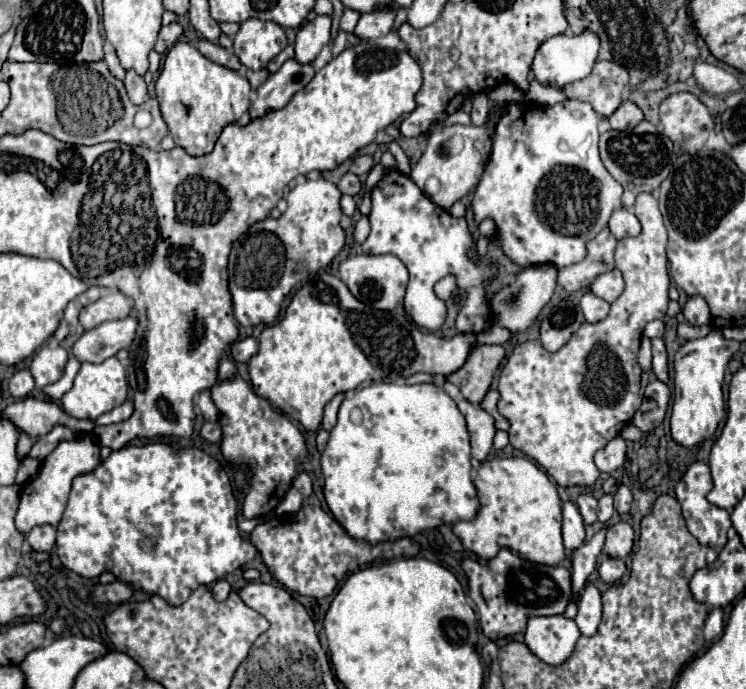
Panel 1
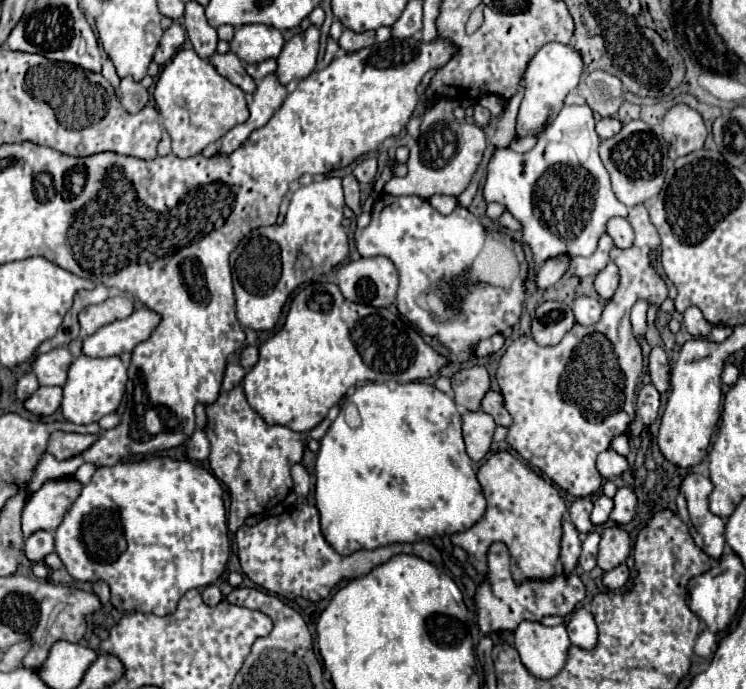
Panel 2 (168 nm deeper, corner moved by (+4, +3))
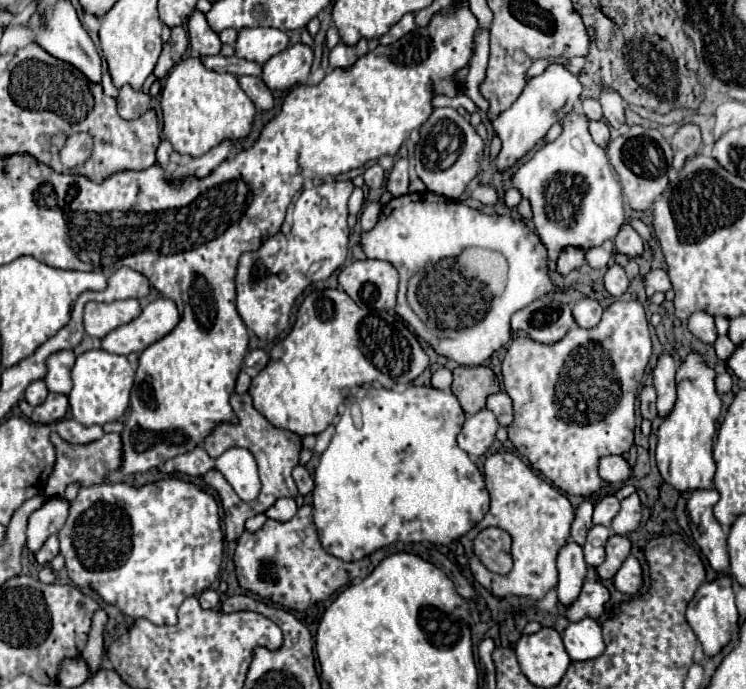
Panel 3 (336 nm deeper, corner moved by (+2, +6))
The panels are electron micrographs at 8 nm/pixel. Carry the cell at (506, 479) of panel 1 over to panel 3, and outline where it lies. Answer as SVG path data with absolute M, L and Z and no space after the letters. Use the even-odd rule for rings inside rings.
M500 451L490 455L484 463L484 479L486 479L486 489L490 493L490 511L474 529L470 529L460 539L470 559L470 571L482 587L486 587L498 597L516 595L516 597L542 599L558 583L556 555L570 537L570 523L574 519L574 509L570 501L554 485L534 475L534 471L514 453ZM486 527L500 527L510 533L512 573L494 575L480 563L480 559L476 559L472 541Z

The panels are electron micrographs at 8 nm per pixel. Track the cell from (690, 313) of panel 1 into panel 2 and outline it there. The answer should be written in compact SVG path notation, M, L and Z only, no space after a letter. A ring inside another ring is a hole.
M694 306L684 312L684 326L686 326L686 330L688 330L694 338L704 338L704 336L708 336L710 330L712 330L712 324L708 324L708 322L704 320L702 312L700 312L698 308L694 308Z

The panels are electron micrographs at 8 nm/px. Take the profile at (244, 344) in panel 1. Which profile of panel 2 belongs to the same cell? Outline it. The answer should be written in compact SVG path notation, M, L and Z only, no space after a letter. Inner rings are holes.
M246 346L240 354L240 364L246 368L246 370L252 370L254 364L258 360L258 348L256 346Z

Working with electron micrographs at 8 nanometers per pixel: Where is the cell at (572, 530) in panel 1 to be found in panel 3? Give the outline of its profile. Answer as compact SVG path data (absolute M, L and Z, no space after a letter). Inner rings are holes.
M568 541L560 553L558 553L558 601L562 605L570 605L580 589L582 581L586 577L586 561L582 555L582 547L576 541Z

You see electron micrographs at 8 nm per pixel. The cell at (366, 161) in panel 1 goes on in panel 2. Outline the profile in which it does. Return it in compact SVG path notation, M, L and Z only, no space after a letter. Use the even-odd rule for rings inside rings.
M366 158L362 160L356 168L354 168L354 176L358 182L362 184L372 184L374 178L378 174L378 164L376 164L376 158Z

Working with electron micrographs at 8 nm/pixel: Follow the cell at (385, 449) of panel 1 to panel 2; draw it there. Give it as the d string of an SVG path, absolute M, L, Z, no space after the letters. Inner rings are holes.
M372 382L372 384L358 388L352 396L345 398L342 407L346 409L346 422L344 422L344 414L338 414L338 418L332 422L326 436L320 440L320 450L318 450L318 458L316 458L316 508L320 512L320 528L324 532L324 538L336 552L340 552L342 556L350 556L352 552L358 552L358 550L372 550L372 548L388 546L394 542L416 542L416 540L432 538L432 536L450 536L454 532L468 530L472 524L476 524L484 516L486 498L476 480L472 460L464 448L462 430L460 430L462 416L456 408L454 400L448 394L440 392L438 388L434 388L432 384L426 384L426 382L398 384L394 390L390 390L388 384Z

